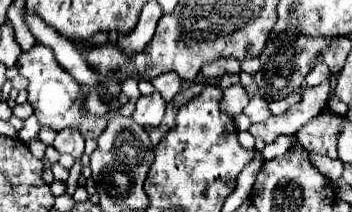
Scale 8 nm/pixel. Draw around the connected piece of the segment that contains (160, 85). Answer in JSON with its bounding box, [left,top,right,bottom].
[152,71,182,101]

